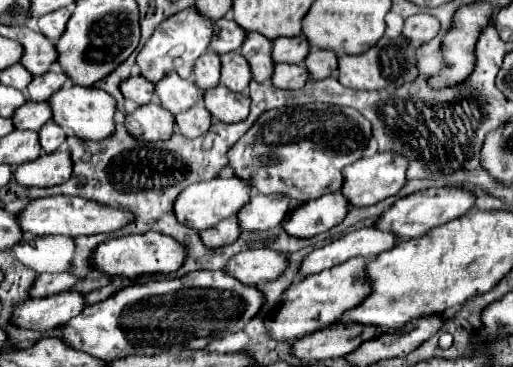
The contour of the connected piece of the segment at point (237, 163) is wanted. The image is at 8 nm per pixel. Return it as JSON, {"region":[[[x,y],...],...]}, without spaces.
{"region":[[[306,104],[296,108],[278,108],[264,112],[256,124],[232,146],[228,152],[228,166],[234,168],[236,176],[250,180],[254,188],[262,194],[286,194],[292,200],[304,204],[308,200],[320,198],[324,194],[340,190],[344,184],[344,166],[362,158],[368,142],[372,138],[372,124],[356,108],[334,106],[334,104]]]}

